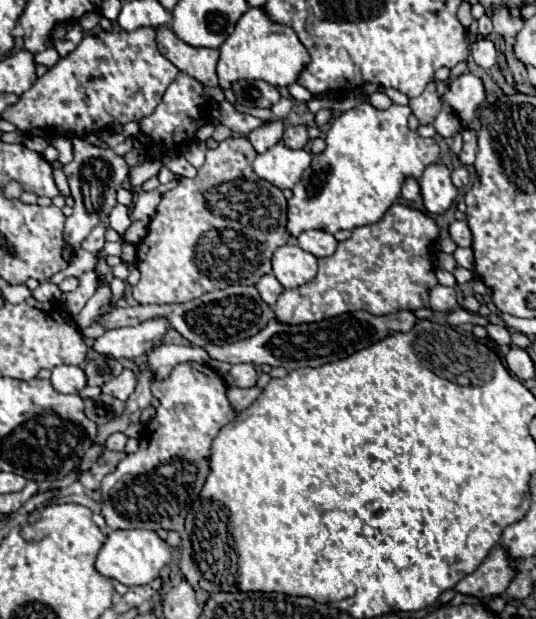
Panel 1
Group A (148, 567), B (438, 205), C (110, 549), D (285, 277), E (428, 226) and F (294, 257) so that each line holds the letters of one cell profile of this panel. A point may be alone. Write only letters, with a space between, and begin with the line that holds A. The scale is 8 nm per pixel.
A C
B
D F
E

